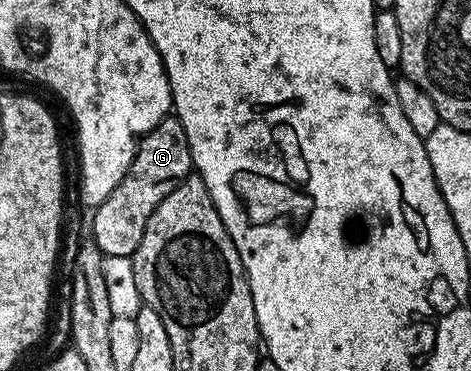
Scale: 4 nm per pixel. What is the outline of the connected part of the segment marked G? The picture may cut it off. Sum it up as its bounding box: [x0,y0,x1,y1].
[92,114,193,257]

